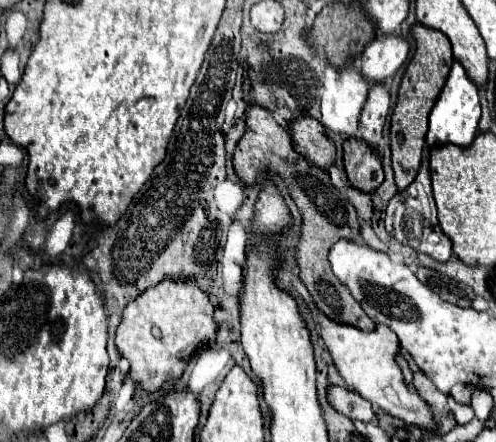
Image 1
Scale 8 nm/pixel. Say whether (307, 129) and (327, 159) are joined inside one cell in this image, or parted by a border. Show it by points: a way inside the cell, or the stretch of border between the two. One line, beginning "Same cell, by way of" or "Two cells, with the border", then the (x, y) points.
Same cell, by way of (324, 144)

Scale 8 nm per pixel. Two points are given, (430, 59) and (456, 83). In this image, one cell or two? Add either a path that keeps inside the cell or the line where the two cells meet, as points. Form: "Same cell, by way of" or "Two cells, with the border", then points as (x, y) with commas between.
Two cells, with the border (426, 148), (429, 114), (447, 81), (454, 59)

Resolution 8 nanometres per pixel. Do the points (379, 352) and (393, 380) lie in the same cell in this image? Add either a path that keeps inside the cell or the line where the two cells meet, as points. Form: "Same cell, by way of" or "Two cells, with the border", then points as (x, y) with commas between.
Same cell, by way of (395, 379)

